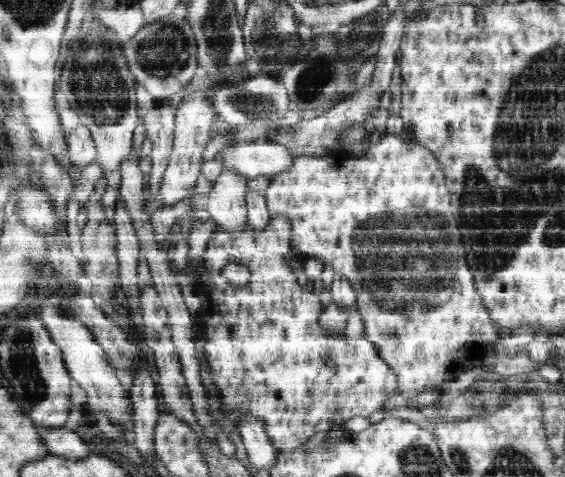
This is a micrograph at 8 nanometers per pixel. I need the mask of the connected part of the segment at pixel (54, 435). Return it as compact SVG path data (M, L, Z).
M57 427L42 431L40 434L46 440L47 452L50 456L79 460L92 452L86 442L73 429Z

